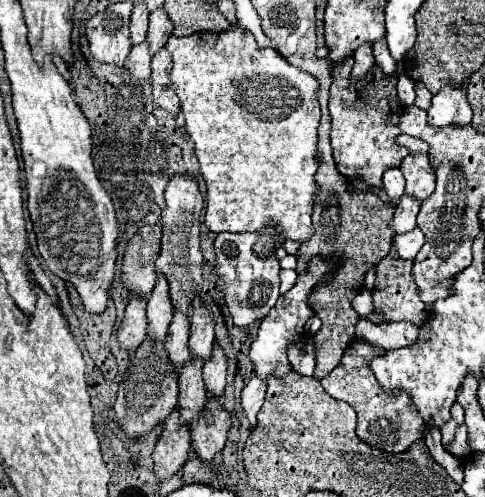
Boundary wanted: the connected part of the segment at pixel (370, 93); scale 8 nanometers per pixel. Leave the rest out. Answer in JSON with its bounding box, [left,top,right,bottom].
[330,57,410,187]

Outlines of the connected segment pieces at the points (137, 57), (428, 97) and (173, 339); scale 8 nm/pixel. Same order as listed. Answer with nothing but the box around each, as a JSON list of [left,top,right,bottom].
[[124,43,152,81],[414,83,432,111],[166,311,192,371]]

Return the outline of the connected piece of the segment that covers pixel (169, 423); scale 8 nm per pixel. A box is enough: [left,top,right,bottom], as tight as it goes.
[154,407,192,481]

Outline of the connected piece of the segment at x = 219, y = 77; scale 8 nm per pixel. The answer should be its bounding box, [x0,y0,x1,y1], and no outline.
[166,27,320,241]

